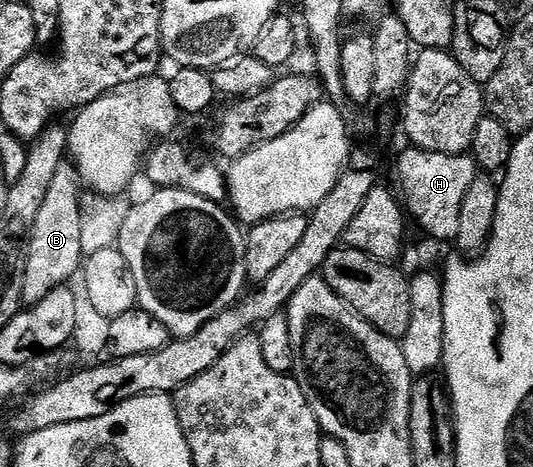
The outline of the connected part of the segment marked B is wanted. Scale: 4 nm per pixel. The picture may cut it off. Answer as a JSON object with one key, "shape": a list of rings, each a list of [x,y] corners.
{"shape":[[[66,163],[55,171],[55,180],[52,181],[47,196],[43,198],[43,204],[39,207],[39,216],[35,219],[35,227],[31,227],[29,246],[25,252],[25,270],[23,271],[23,291],[21,292],[22,306],[28,307],[40,303],[51,291],[60,289],[70,284],[73,276],[78,276],[83,265],[83,258],[86,256],[81,242],[81,219],[83,202],[81,203],[83,186],[81,177],[72,164]]]}

